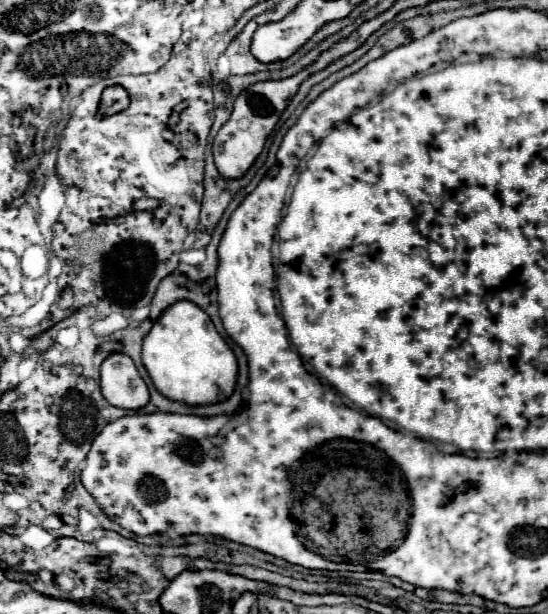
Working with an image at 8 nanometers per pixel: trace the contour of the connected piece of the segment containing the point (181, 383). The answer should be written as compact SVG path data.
M176 301L162 313L162 317L158 317L158 321L154 321L152 329L148 331L148 335L144 337L144 343L142 343L142 363L144 363L146 371L150 373L154 387L162 395L176 399L176 401L184 401L188 405L222 401L232 395L234 385L236 385L238 363L236 363L232 349L220 337L214 323L210 321L210 317L192 301Z

